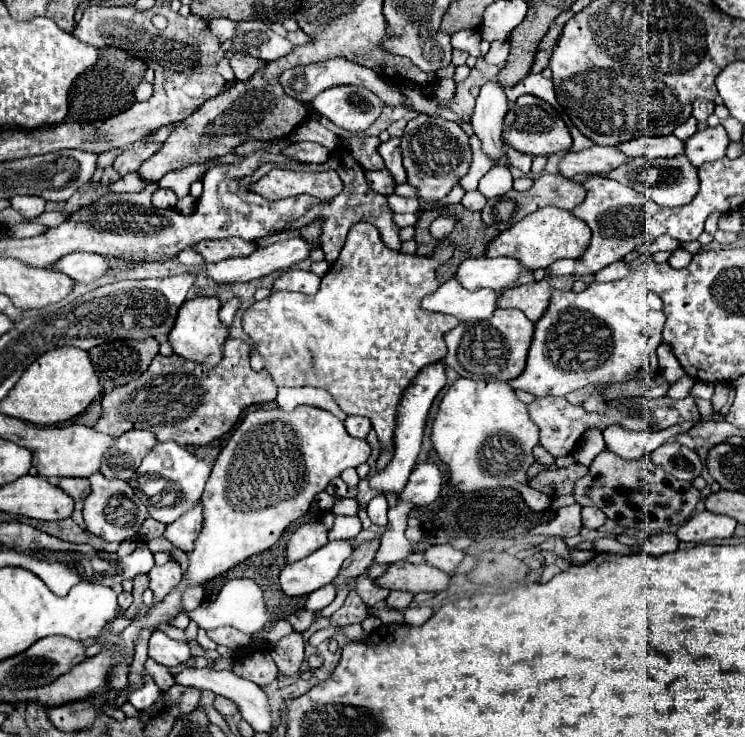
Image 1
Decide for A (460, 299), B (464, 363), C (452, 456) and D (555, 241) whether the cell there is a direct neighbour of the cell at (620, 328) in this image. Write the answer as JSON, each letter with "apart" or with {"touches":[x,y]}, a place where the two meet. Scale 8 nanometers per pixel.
{"A":"apart","B":{"touches":[526,356]},"C":{"touches":[509,387]},"D":"apart"}

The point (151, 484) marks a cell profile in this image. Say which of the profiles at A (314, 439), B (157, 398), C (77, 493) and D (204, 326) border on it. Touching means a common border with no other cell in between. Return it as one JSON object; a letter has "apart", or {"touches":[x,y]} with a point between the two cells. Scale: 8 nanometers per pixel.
{"A":{"touches":[205,483]},"B":{"touches":[172,441]},"C":"apart","D":"apart"}

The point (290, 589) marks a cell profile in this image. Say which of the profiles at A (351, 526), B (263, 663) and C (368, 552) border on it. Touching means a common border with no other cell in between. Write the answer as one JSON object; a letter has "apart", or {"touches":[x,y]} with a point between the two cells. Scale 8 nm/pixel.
{"A":{"touches":[341,539]},"B":"apart","C":{"touches":[344,561]}}

